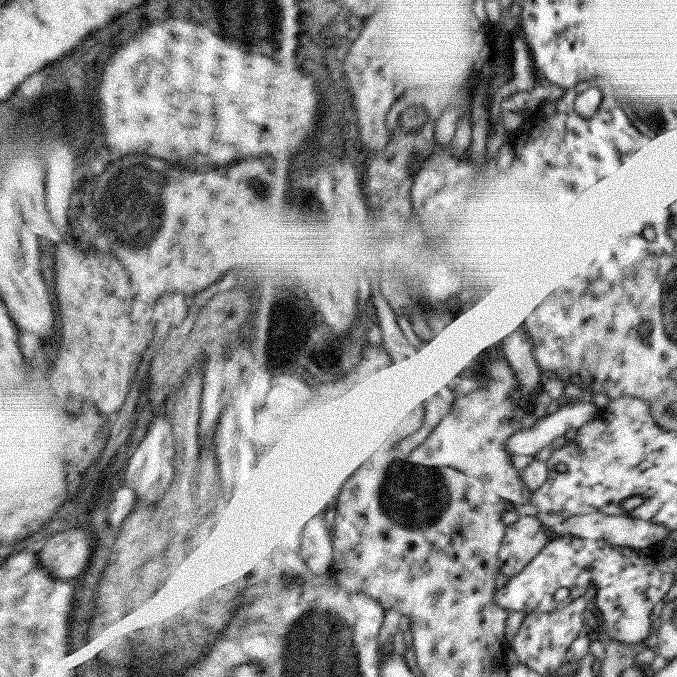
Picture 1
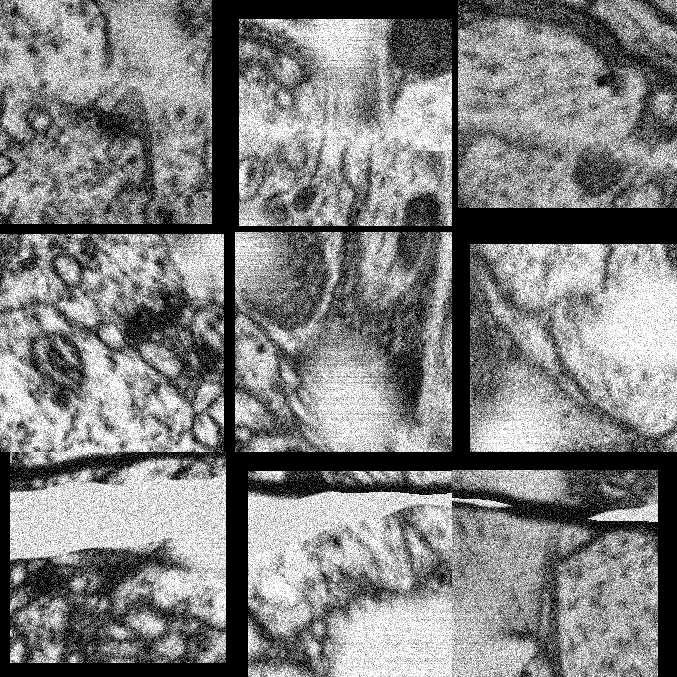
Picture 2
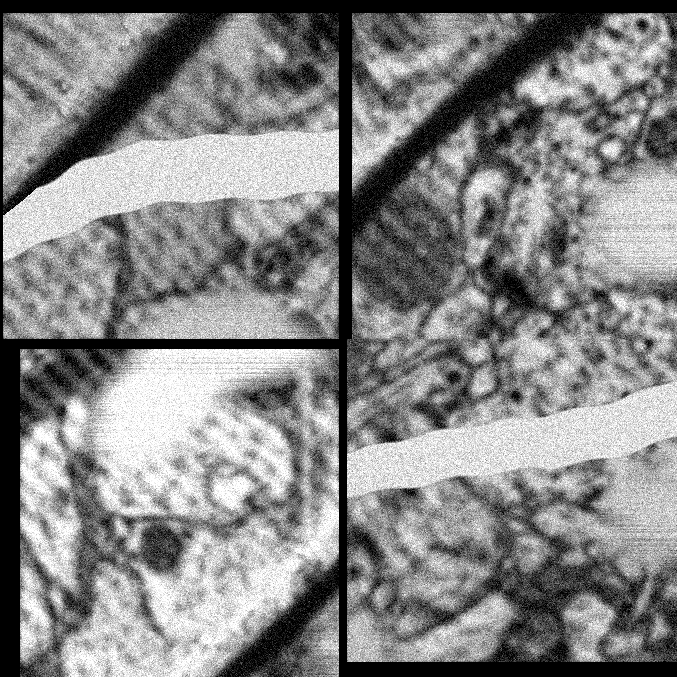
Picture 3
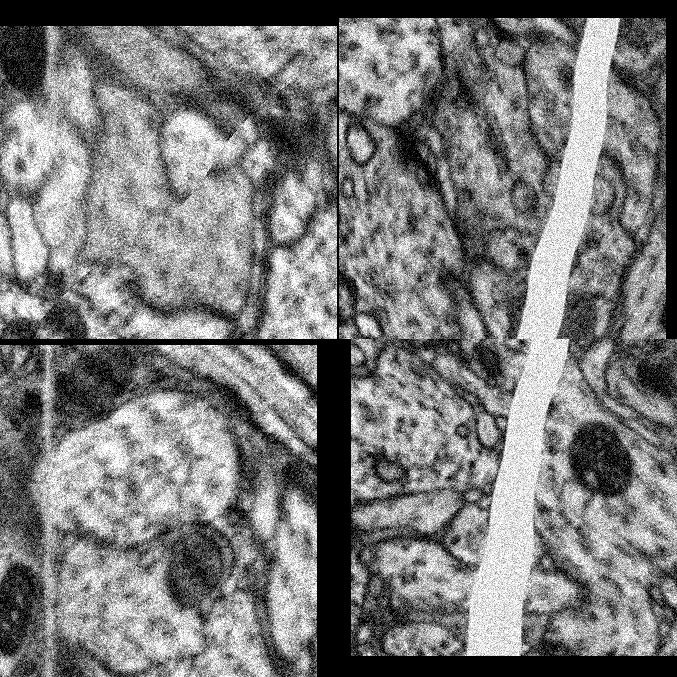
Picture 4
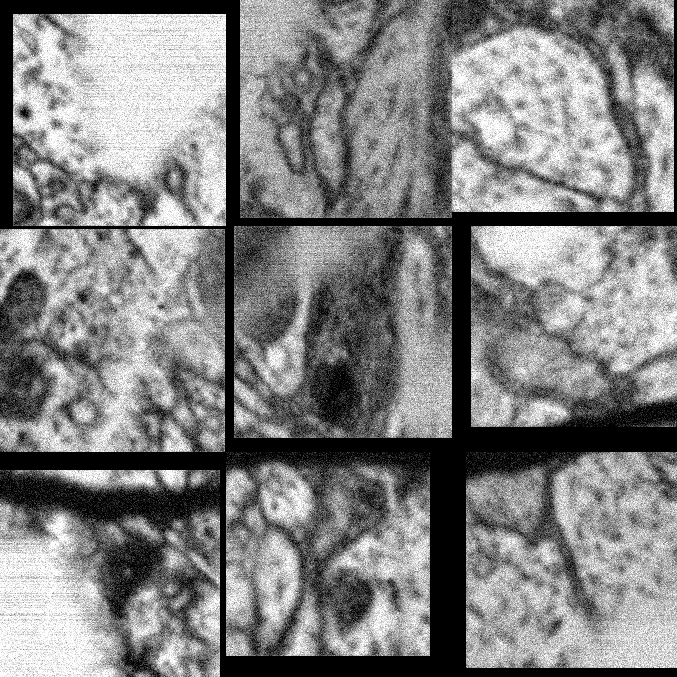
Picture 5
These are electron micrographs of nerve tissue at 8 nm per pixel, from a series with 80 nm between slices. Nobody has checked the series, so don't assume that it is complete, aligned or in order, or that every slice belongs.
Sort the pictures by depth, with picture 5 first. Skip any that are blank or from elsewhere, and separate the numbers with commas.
5, 3, 2, 4, 1

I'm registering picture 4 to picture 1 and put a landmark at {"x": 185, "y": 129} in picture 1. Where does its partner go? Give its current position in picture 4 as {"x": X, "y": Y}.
{"x": 143, "y": 506}

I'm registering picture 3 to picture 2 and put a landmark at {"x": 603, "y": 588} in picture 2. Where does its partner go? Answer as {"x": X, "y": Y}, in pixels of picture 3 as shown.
{"x": 71, "y": 273}

